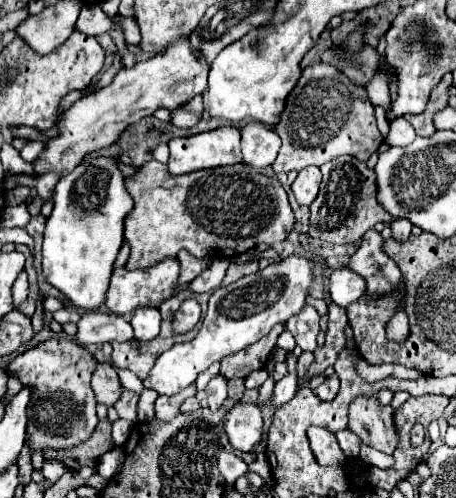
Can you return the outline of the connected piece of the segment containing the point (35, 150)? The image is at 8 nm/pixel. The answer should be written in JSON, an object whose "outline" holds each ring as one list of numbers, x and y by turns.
{"outline":[[27,142,27,144,23,146,23,150,21,150,21,158,23,158,25,162,33,162,33,160,39,156,41,150,43,150,41,144,37,144,37,142]]}

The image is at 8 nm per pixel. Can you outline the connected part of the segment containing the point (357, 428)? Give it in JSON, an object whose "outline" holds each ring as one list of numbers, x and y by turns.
{"outline":[[357,398,349,408,349,430,361,438,363,444,385,454,393,454,399,444,399,430,395,424,395,414,391,406,381,406,377,398]]}

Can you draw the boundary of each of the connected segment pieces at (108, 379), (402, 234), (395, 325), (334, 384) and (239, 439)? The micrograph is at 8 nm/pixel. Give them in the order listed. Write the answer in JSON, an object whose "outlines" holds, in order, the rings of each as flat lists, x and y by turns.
{"outlines":[[[99,362,97,370,93,374,91,386,93,386,97,402,105,404,107,408,115,406,123,394,123,386,121,386,121,380,117,376,117,370,109,362]],[[406,218,395,220,390,224,392,228,392,237,399,242,405,242,409,238,412,230,412,224]],[[403,310,395,318,389,320,389,324,387,324,387,336,391,340,403,340,405,336,409,336,409,322,407,322,407,316,405,316]],[[333,374,333,376,329,376,321,386,317,386,315,390,315,396,319,396,319,398,323,398,323,400,333,400,335,396,337,396,337,392,339,392,339,378]],[[237,402,231,410,227,410,223,428,235,450,251,452,263,434,263,416,259,406]]]}

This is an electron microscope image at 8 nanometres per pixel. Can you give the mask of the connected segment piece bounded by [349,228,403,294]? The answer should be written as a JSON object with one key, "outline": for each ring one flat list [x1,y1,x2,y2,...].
{"outline":[[375,228,367,230,349,262,349,268,367,280,367,294,385,294,395,288,403,290,401,270,393,258,385,254,383,244,385,240]]}

